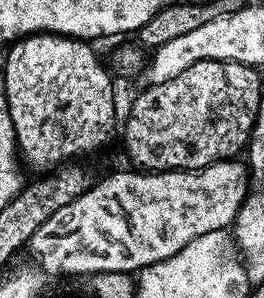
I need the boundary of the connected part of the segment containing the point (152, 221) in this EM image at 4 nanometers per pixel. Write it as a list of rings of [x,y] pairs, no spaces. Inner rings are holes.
[[[226,160],[205,166],[201,170],[162,170],[160,172],[142,172],[137,168],[117,170],[114,174],[107,175],[102,182],[101,179],[94,181],[93,187],[87,192],[83,192],[83,196],[79,196],[79,200],[71,200],[71,204],[67,204],[67,208],[59,208],[59,212],[55,212],[55,216],[47,219],[31,236],[28,249],[41,254],[42,268],[40,267],[40,269],[42,271],[50,270],[53,274],[89,274],[88,276],[96,276],[107,272],[123,272],[124,274],[140,272],[146,266],[155,264],[159,260],[167,260],[171,256],[175,256],[175,252],[179,252],[179,248],[191,244],[191,240],[195,240],[195,236],[203,236],[207,232],[232,227],[233,222],[237,219],[239,208],[245,202],[247,193],[247,170],[242,163],[241,166],[239,163],[240,161],[237,160]]]

